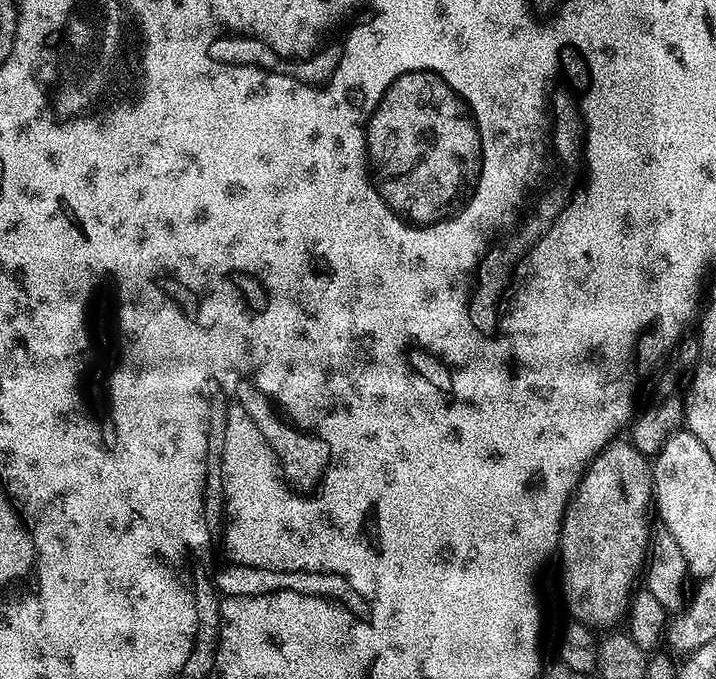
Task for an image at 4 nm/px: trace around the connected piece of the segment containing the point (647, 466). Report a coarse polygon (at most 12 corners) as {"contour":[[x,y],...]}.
{"contour":[[596,454],[560,527],[573,621],[625,619],[650,547],[652,465]]}

